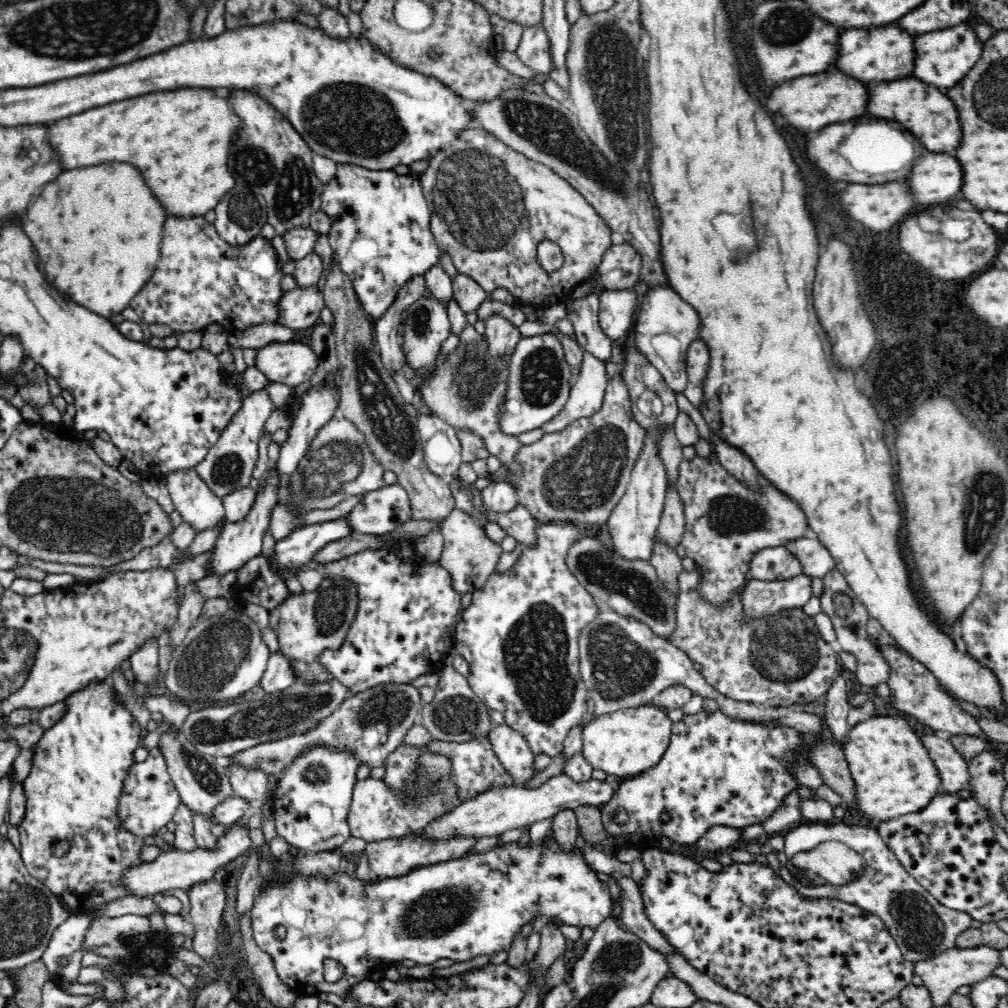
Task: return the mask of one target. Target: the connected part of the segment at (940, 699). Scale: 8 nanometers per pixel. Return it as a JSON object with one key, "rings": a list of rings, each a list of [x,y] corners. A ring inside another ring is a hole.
{"rings":[[[892,647],[880,649],[885,661],[890,665],[891,673],[888,686],[891,690],[891,701],[900,715],[914,717],[922,724],[932,728],[935,734],[951,736],[972,736],[978,738],[983,731],[977,720],[964,712],[955,699],[940,689],[940,682],[920,661],[908,657],[904,651],[896,651]]]}

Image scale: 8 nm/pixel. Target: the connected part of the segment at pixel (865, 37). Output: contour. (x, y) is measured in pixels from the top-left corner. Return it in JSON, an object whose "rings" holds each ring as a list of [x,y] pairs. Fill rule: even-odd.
{"rings":[[[890,24],[880,28],[846,30],[838,38],[838,60],[836,68],[840,72],[846,72],[848,76],[854,76],[862,82],[872,80],[894,80],[910,76],[914,70],[914,42],[913,36],[900,29],[898,25]]]}

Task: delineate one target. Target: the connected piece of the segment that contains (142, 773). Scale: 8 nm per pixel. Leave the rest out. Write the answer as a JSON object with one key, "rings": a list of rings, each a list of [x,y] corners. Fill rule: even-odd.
{"rings":[[[150,750],[147,760],[138,762],[130,768],[123,783],[120,798],[118,798],[118,821],[126,831],[137,838],[155,836],[162,826],[172,821],[176,808],[180,806],[181,798],[176,791],[171,777],[167,772],[167,764],[160,750]]]}

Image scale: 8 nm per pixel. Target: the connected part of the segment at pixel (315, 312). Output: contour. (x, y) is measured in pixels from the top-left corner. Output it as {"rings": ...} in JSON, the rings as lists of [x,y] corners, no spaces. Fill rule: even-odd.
{"rings":[[[312,286],[308,290],[296,288],[283,294],[277,308],[278,324],[296,332],[314,327],[319,322],[321,311],[325,310],[325,303],[317,286]]]}

